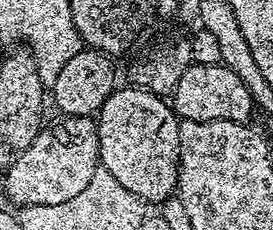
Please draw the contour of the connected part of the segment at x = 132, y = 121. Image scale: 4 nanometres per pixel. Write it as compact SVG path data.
M132 85L118 86L107 101L103 101L95 122L100 166L111 173L123 189L135 193L135 197L149 205L160 205L176 192L180 122L160 94Z

